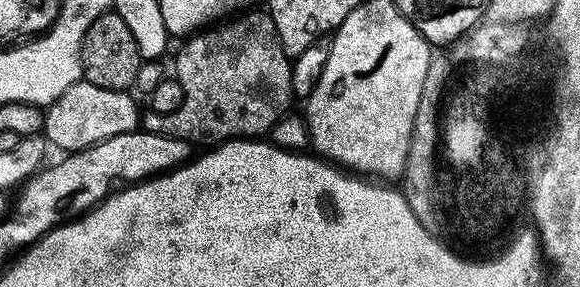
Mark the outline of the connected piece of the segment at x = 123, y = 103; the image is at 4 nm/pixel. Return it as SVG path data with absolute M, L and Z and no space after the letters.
M82 81L76 83L70 91L63 93L59 101L48 108L45 118L45 135L48 142L58 147L61 153L76 153L89 147L99 145L103 141L111 141L111 137L123 137L127 133L138 130L143 123L143 111L137 108L133 95L126 92L109 92L96 88L95 85Z

